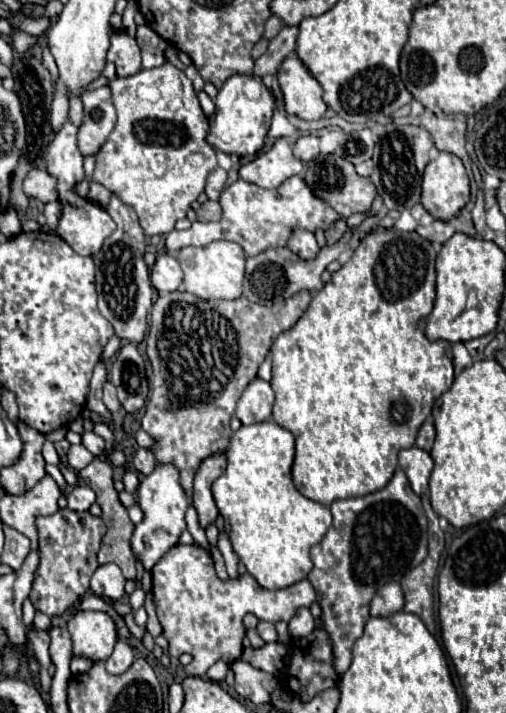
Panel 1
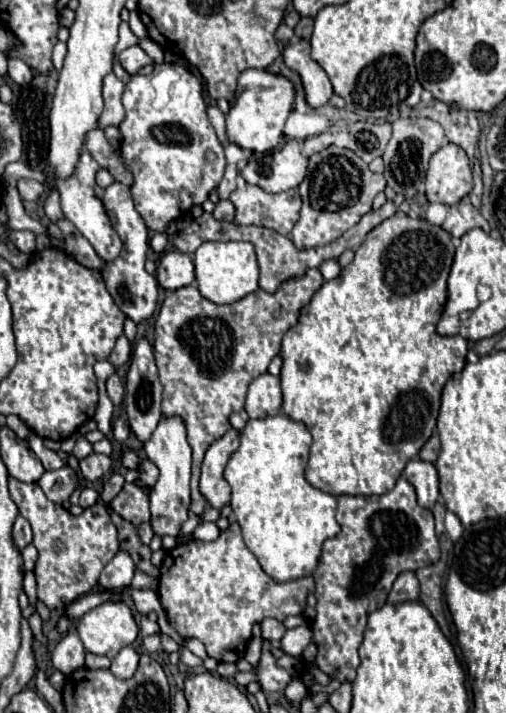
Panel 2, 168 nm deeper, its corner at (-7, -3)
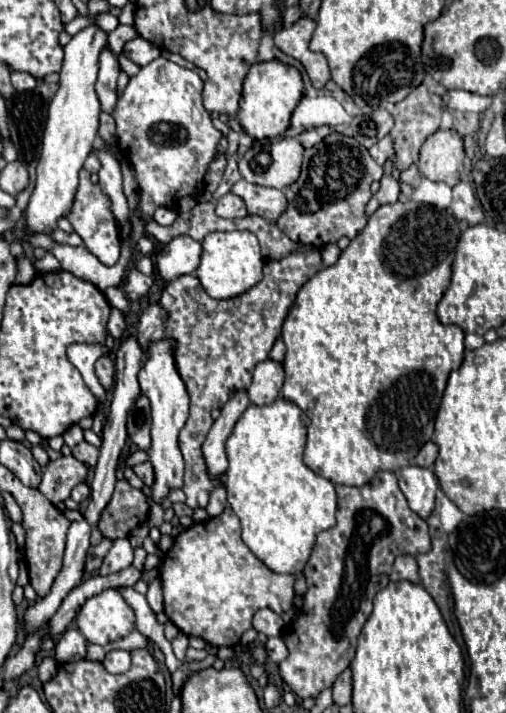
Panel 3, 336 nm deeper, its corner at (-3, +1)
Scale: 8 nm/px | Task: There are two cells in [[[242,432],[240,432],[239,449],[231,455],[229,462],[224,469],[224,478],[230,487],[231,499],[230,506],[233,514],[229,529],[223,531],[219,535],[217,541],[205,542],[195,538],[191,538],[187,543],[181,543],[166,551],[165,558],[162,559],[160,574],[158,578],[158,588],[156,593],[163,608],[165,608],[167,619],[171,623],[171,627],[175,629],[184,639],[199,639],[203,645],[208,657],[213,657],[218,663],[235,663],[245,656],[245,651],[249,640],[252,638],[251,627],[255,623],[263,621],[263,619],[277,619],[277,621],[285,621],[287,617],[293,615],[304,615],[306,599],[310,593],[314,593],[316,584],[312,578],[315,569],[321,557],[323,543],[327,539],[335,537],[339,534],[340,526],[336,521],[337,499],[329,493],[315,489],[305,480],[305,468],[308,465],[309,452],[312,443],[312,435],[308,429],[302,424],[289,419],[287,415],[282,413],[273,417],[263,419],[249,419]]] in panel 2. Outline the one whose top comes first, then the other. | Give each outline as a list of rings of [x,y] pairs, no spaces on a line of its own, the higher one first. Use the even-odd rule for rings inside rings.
[[[282,413],[263,419],[249,419],[246,424],[240,432],[239,449],[231,455],[224,469],[224,478],[231,492],[232,517],[239,524],[247,549],[273,581],[287,583],[313,576],[323,543],[339,534],[340,526],[336,521],[336,497],[315,489],[305,480],[312,435],[302,423]]]
[[[231,521],[229,529],[219,535],[217,541],[205,542],[191,538],[187,543],[181,543],[166,551],[162,559],[158,588],[156,593],[171,627],[184,639],[199,639],[208,657],[213,657],[218,663],[235,663],[245,656],[249,640],[252,638],[251,627],[263,619],[277,619],[285,621],[293,615],[304,615],[306,599],[310,593],[314,593],[316,584],[312,576],[295,579],[287,583],[273,581],[255,558],[255,555],[247,549],[239,524]]]

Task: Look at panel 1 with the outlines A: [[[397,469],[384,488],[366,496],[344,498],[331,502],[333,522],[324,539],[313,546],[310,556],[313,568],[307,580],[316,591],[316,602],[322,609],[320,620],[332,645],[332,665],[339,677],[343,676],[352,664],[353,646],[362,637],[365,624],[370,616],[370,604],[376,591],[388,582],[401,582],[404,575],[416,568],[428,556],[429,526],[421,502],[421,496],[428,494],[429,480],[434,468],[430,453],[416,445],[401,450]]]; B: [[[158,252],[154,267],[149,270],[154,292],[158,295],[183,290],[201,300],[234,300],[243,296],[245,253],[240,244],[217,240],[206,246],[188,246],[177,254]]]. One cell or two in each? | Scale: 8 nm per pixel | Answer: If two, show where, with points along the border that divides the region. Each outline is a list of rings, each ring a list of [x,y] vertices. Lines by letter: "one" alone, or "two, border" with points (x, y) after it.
A: two, border (399, 467), (406, 476), (411, 489), (420, 496)
B: two, border (176, 254), (176, 259), (182, 270), (182, 289)

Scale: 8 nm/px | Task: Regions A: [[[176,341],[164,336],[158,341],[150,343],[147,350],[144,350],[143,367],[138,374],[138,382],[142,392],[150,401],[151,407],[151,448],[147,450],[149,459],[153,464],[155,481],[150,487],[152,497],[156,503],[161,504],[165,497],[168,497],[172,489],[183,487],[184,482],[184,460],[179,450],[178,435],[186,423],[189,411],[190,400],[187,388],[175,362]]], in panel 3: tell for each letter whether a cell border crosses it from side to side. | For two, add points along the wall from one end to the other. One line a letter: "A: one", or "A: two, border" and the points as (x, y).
A: one

